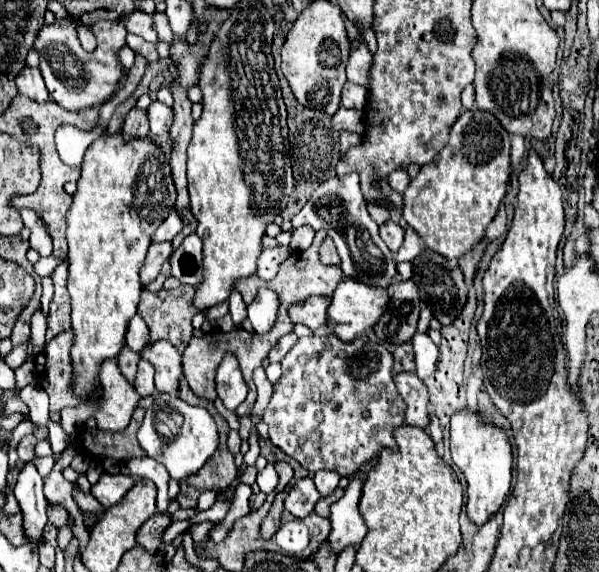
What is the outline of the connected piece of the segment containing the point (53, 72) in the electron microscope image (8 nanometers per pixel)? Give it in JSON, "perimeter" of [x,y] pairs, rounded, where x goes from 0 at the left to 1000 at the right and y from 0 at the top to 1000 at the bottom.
{"perimeter":[[[102,33],[92,37],[88,44],[72,44],[55,75],[55,86],[68,100],[65,121],[85,173],[112,194],[132,194],[139,187],[175,180],[192,163],[195,145],[202,138],[195,89],[209,79],[209,65],[212,51],[205,40],[195,37],[169,40],[169,75],[155,93],[145,93],[135,86],[125,40],[109,40],[109,33]]]}

